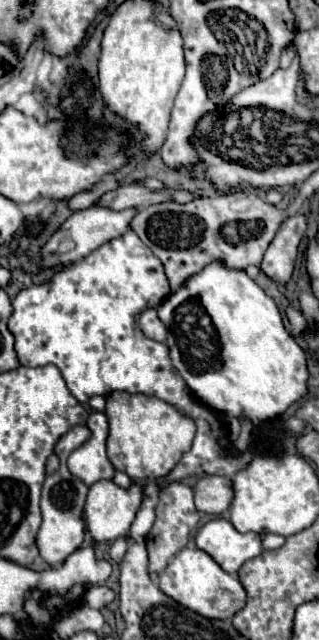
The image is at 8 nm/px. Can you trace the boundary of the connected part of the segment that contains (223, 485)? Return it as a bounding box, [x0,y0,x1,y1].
[195,476,233,516]

